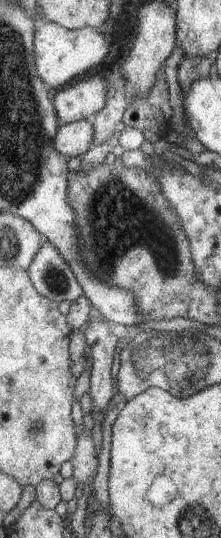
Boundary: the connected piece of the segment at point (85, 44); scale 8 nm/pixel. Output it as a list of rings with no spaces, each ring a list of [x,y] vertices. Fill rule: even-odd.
[[[50,21],[36,23],[33,47],[38,76],[42,78],[50,91],[74,82],[74,78],[78,80],[81,79],[80,76],[88,76],[88,72],[96,70],[102,64],[110,50],[108,42],[104,40],[104,36],[96,27],[67,29]]]

